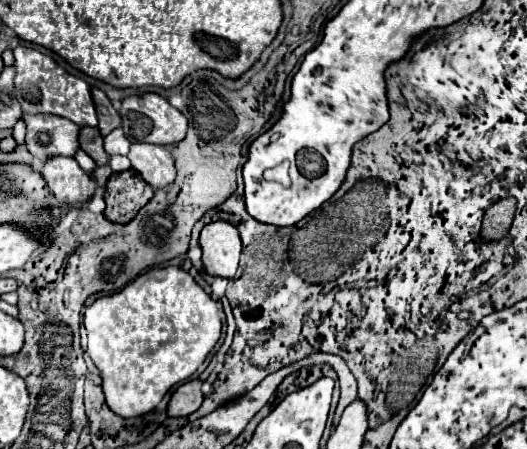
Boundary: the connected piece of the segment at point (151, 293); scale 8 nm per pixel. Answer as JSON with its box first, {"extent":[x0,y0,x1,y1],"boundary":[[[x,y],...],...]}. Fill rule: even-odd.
{"extent":[84,266,222,418],"boundary":[[[176,266],[150,268],[124,290],[98,298],[86,308],[84,324],[88,330],[88,354],[100,370],[106,404],[122,418],[136,418],[152,412],[172,386],[186,382],[202,366],[222,334],[222,320],[216,302],[188,272]]]}

